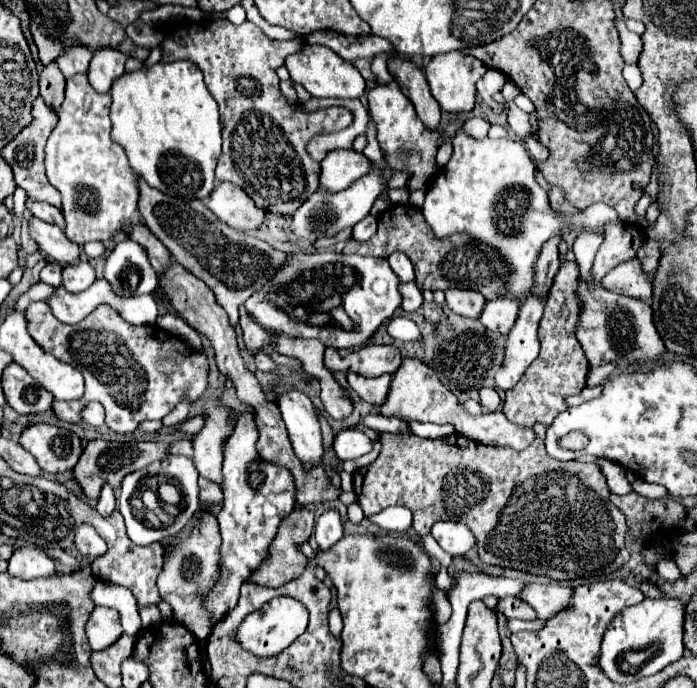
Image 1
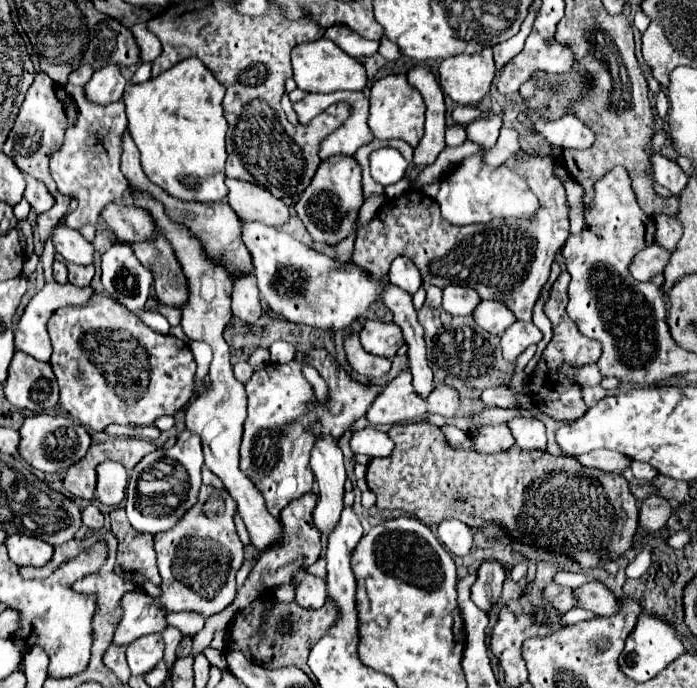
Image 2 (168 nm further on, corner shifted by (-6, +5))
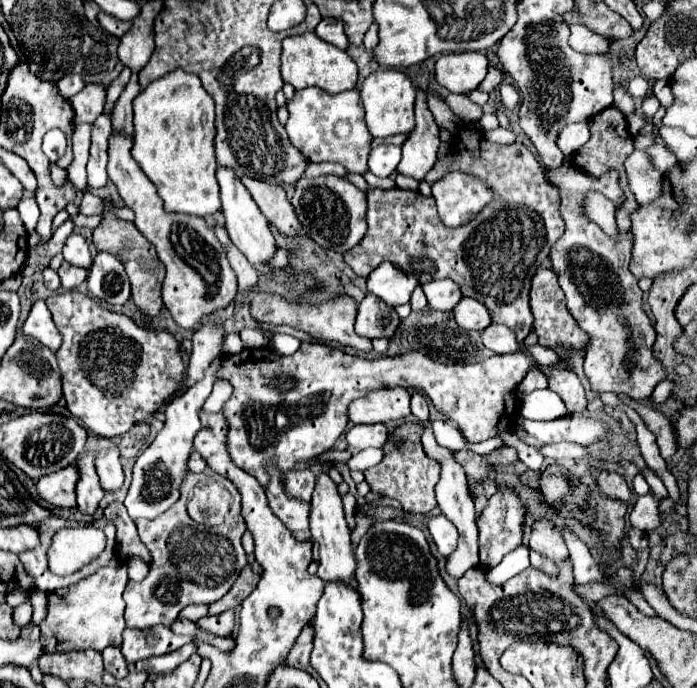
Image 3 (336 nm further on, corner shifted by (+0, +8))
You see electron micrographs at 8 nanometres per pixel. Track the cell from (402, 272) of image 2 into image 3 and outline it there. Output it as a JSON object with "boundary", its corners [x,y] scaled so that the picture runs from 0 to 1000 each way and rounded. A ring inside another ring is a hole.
{"boundary":[[[547,382],[529,403],[527,403],[527,420],[529,426],[549,435],[555,443],[570,446],[578,440],[587,440],[593,420],[601,414],[601,408],[593,400],[578,397],[564,382]]]}

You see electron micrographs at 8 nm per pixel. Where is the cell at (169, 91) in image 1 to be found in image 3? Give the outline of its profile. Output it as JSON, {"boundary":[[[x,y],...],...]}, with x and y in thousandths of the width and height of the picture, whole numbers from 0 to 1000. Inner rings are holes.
{"boundary":[[[251,100],[225,118],[217,118],[191,144],[191,217],[188,225],[205,251],[225,272],[237,292],[237,305],[297,315],[317,301],[310,260],[311,231],[306,217],[308,153],[280,106]],[[237,173],[237,179],[231,179]]]}

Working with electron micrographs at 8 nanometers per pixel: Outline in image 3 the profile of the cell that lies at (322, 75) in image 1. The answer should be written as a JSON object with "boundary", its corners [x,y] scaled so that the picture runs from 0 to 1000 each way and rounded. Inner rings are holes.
{"boundary":[[[438,48],[438,51],[412,54],[406,60],[403,109],[406,109],[406,118],[418,121],[423,129],[438,129],[438,126],[455,124],[472,135],[489,135],[489,132],[509,126],[512,94],[495,74],[461,60],[452,48]]]}

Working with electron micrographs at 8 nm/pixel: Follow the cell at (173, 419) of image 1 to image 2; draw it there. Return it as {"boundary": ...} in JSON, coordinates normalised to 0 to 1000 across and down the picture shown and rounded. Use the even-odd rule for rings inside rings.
{"boundary":[[[274,497],[271,500],[274,512],[280,515],[280,523],[283,523],[283,549],[280,549],[280,564],[288,564],[291,561],[291,552],[297,547],[297,538],[300,538],[300,529],[306,523],[306,515],[303,515],[303,506],[291,497]]]}

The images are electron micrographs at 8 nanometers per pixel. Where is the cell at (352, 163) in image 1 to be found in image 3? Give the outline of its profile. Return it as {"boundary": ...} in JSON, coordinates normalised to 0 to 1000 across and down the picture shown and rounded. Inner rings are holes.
{"boundary":[[[469,254],[463,260],[463,266],[452,266],[452,263],[446,266],[446,260],[440,260],[440,257],[429,260],[429,266],[423,269],[423,281],[418,286],[418,298],[423,301],[423,310],[426,310],[435,333],[452,353],[458,353],[463,362],[472,362],[481,368],[495,368],[506,356],[512,356],[512,350],[518,350],[521,342],[527,339],[524,289],[527,289],[524,281],[518,281],[498,260]]]}

